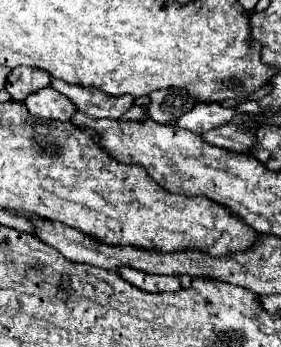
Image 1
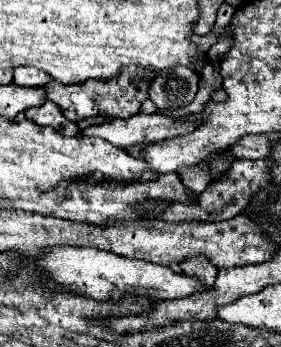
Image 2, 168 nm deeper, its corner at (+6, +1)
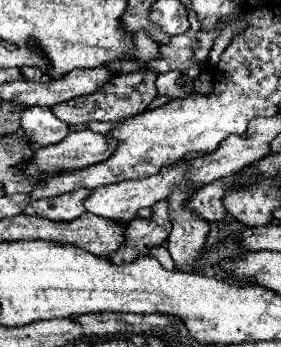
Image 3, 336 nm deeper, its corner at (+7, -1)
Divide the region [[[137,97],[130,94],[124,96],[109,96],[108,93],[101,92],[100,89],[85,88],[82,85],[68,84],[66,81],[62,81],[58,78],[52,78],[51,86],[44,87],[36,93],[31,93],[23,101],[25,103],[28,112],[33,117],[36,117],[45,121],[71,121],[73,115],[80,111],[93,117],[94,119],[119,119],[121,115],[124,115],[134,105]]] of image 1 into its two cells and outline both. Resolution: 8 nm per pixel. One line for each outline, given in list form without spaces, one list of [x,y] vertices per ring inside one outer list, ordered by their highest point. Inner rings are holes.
[[[52,78],[52,89],[68,97],[77,111],[94,119],[119,119],[134,105],[137,97],[130,94],[124,96],[109,96],[100,89],[85,88],[82,85],[68,84],[58,78]]]
[[[52,86],[31,93],[23,103],[33,117],[45,121],[67,122],[71,121],[73,115],[77,113],[77,107],[73,105],[72,101],[52,89]]]

